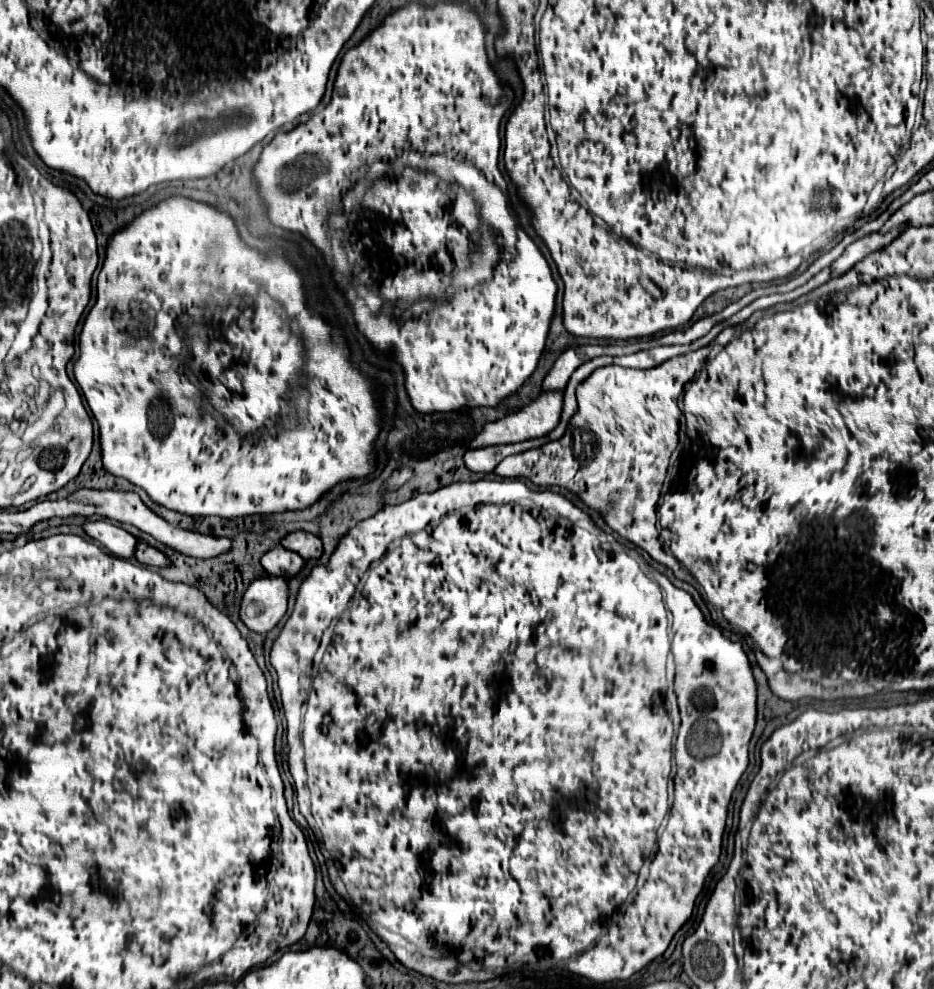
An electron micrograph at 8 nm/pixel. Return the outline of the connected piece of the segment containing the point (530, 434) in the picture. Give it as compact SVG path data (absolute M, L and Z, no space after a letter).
M542 392L532 404L528 404L526 408L514 412L512 416L504 416L492 424L486 424L482 428L482 432L472 440L470 450L482 448L482 446L494 446L494 444L512 444L512 442L524 442L530 438L540 438L546 436L548 432L552 432L556 428L556 424L560 422L560 408L564 404L562 392Z

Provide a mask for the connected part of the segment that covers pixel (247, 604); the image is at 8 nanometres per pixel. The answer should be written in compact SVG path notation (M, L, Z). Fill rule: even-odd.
M262 576L250 582L240 604L240 620L256 634L270 632L286 614L288 586L284 578Z

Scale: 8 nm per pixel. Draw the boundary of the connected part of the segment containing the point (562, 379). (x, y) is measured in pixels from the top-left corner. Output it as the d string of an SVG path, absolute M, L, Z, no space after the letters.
M566 350L560 354L560 358L556 360L554 368L550 370L550 374L544 378L544 390L564 390L572 372L582 366L584 362L588 362L588 358L580 352L580 350Z

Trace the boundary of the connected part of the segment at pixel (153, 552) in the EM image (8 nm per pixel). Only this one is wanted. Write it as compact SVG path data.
M142 540L136 542L134 558L136 558L140 564L146 564L146 566L168 566L168 558L166 558L160 550L152 548L150 544L146 544L146 542L142 542Z

